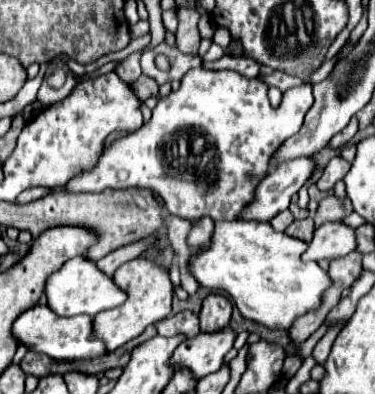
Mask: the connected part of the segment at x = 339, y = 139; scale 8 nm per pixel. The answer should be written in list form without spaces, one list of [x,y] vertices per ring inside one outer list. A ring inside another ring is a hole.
[[[354,117],[354,119],[350,119],[350,123],[348,123],[338,135],[334,135],[334,139],[330,139],[330,147],[332,147],[332,149],[344,147],[344,145],[356,135],[356,131],[358,131],[358,119]]]

